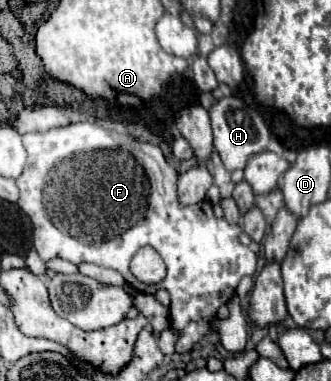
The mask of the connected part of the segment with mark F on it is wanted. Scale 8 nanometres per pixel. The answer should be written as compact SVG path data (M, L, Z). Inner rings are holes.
M73 123L47 133L27 133L23 141L29 157L23 175L17 179L21 191L19 207L29 215L35 227L33 247L39 257L43 261L61 257L75 265L95 263L101 267L111 267L141 293L167 289L171 295L171 327L181 333L181 339L177 341L177 353L189 353L193 345L205 337L205 333L213 331L217 309L233 297L241 277L255 273L257 255L239 243L241 227L231 227L225 219L215 219L211 205L205 205L205 213L201 203L181 207L177 203L177 171L165 161L161 149L151 143L141 143L115 131L111 135L111 131L95 123ZM145 157L151 157L153 163L159 165L161 183L155 185L155 191L145 171ZM145 245L151 245L167 265L165 279L155 285L137 281L129 271L131 257Z

